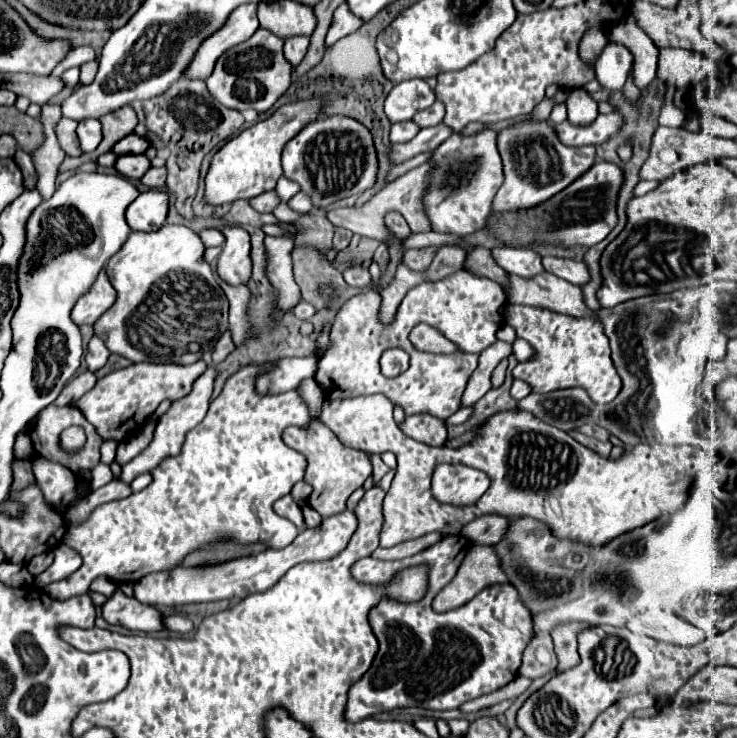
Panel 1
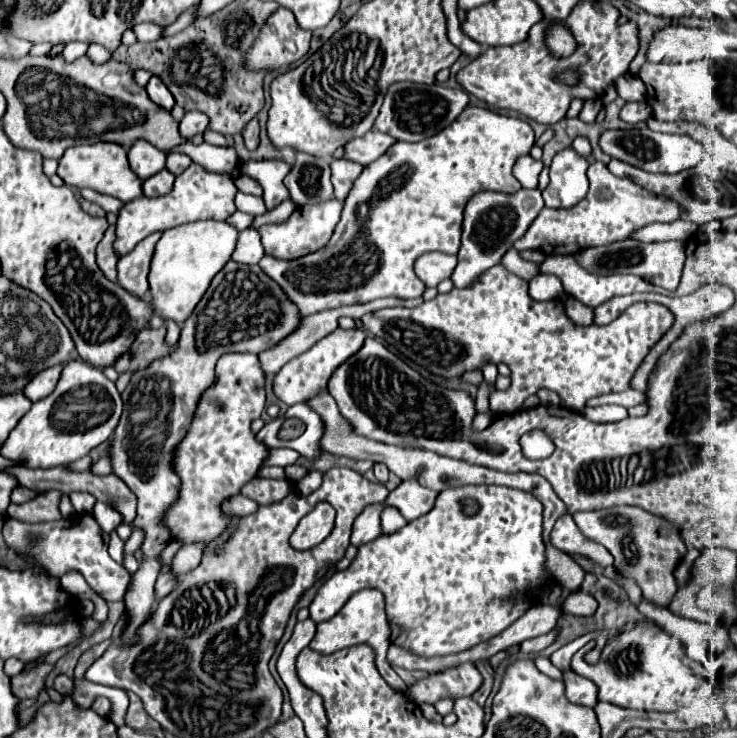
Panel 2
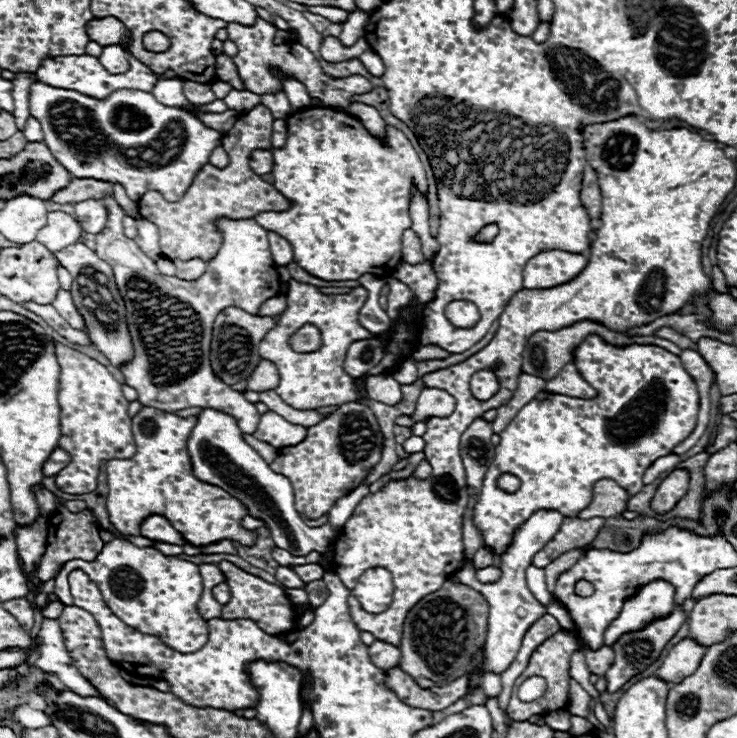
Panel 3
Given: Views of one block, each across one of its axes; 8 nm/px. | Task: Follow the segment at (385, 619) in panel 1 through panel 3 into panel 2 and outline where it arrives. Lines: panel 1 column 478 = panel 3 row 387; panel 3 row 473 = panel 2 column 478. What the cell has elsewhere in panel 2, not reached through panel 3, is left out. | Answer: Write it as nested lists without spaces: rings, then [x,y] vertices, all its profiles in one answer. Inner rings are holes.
[[[466,486],[466,488],[456,488],[456,490],[440,492],[438,498],[436,498],[434,508],[432,508],[428,514],[424,514],[424,516],[420,516],[420,518],[408,522],[404,528],[400,528],[400,530],[394,532],[394,534],[380,536],[378,540],[374,540],[374,542],[366,544],[366,546],[360,546],[360,548],[358,548],[358,556],[354,558],[354,562],[352,562],[346,570],[336,572],[332,578],[328,578],[328,580],[320,586],[316,598],[314,598],[312,604],[310,604],[310,618],[312,618],[314,622],[328,620],[328,618],[332,618],[332,616],[346,604],[346,600],[348,600],[354,592],[358,592],[358,590],[362,590],[362,588],[378,588],[378,590],[384,592],[384,596],[386,596],[386,612],[388,612],[388,622],[390,622],[390,628],[392,628],[390,640],[392,640],[394,644],[404,646],[404,648],[408,648],[412,654],[424,656],[424,658],[448,656],[448,654],[464,652],[464,650],[468,650],[468,648],[472,648],[472,646],[476,646],[476,644],[480,644],[480,642],[486,642],[486,640],[490,640],[492,636],[500,634],[500,632],[502,632],[504,628],[508,628],[514,620],[518,620],[522,614],[526,614],[526,612],[536,604],[536,598],[540,598],[540,596],[552,586],[552,582],[556,584],[554,576],[546,570],[546,546],[544,546],[544,540],[542,540],[542,504],[540,504],[534,496],[530,496],[528,492],[514,490],[514,488],[506,488],[506,486]],[[464,500],[474,500],[474,502],[478,502],[478,512],[468,516],[468,514],[464,512],[464,506],[462,506]]]

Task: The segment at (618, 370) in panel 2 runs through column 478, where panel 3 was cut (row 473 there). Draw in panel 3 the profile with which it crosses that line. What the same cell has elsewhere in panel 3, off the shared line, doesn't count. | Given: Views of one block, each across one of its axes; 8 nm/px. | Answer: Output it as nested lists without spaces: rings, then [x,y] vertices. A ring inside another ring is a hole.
[[[348,402],[328,414],[324,422],[312,426],[304,442],[278,450],[270,468],[292,482],[296,510],[302,516],[316,520],[328,514],[338,498],[352,492],[370,474],[372,466],[380,460],[382,440],[384,438],[372,410],[364,404]]]

